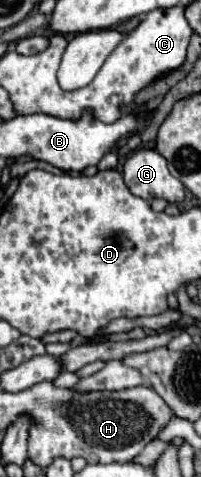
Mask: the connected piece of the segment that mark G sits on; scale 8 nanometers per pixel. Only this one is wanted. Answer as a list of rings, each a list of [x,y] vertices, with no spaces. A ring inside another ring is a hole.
[[[155,149],[129,153],[123,163],[123,181],[129,191],[141,199],[165,199],[169,203],[179,203],[185,197],[185,187],[169,173],[165,157]]]

